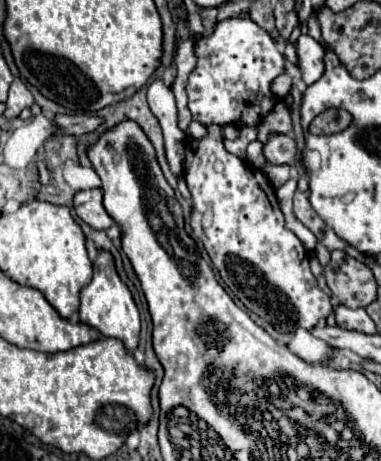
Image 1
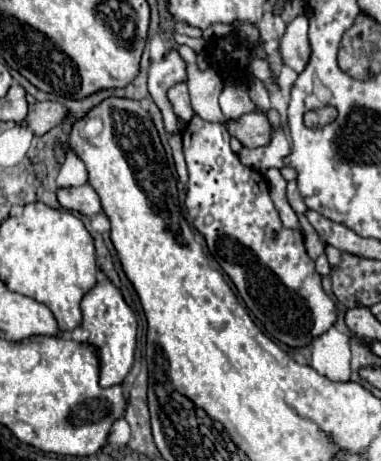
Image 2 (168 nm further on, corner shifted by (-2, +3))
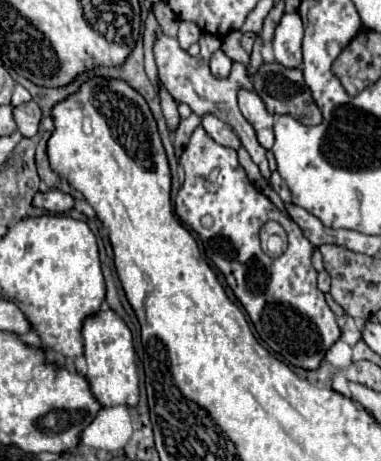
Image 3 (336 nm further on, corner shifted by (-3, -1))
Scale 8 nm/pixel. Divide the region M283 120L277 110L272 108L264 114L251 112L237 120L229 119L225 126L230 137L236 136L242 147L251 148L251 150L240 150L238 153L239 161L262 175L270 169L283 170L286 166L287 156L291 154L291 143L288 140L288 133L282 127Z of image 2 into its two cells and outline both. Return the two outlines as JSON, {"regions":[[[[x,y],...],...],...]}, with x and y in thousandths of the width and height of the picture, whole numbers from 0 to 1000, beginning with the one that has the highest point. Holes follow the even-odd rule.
{"regions":[[[[709,236],[698,249],[717,278],[717,297],[706,315],[659,325],[630,325],[627,349],[659,367],[669,367],[688,380],[709,367],[743,369],[751,360],[751,345],[764,334],[764,310],[756,304],[756,289],[740,275],[743,256],[727,239]]],[[[659,243],[627,258],[591,267],[604,297],[619,295],[635,319],[685,321],[706,315],[717,297],[717,278],[698,245]]]]}

